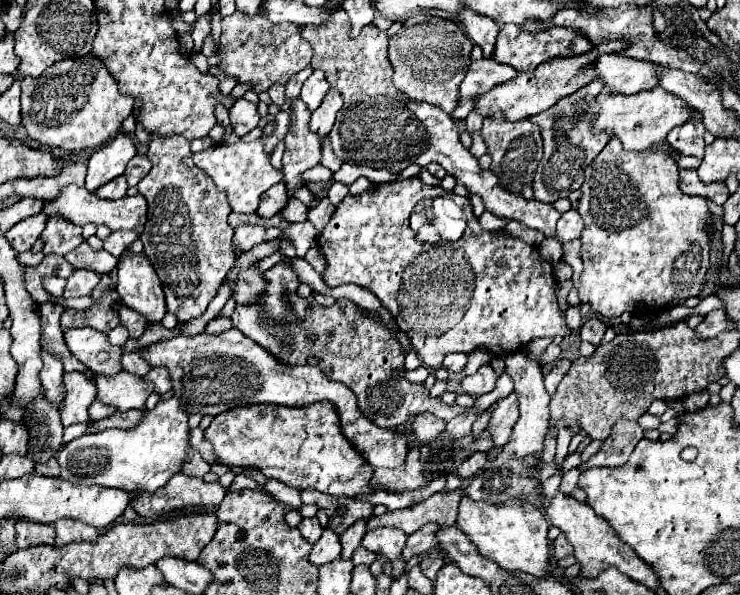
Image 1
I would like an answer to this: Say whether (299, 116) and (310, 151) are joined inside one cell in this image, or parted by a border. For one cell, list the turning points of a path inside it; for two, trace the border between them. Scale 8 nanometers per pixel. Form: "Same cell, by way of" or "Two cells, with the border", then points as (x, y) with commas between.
Same cell, by way of (305, 151)

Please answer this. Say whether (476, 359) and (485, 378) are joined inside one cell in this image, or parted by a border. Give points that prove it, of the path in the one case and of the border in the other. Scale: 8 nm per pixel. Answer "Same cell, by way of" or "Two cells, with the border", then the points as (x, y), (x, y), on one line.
Two cells, with the border (462, 375), (470, 376), (476, 374), (480, 367), (490, 364)

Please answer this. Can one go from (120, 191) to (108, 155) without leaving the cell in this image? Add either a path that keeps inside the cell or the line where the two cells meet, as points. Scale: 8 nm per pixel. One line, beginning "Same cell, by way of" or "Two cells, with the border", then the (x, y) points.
Two cells, with the border (95, 192), (102, 185), (112, 182), (112, 179), (116, 179), (116, 177), (124, 174)

